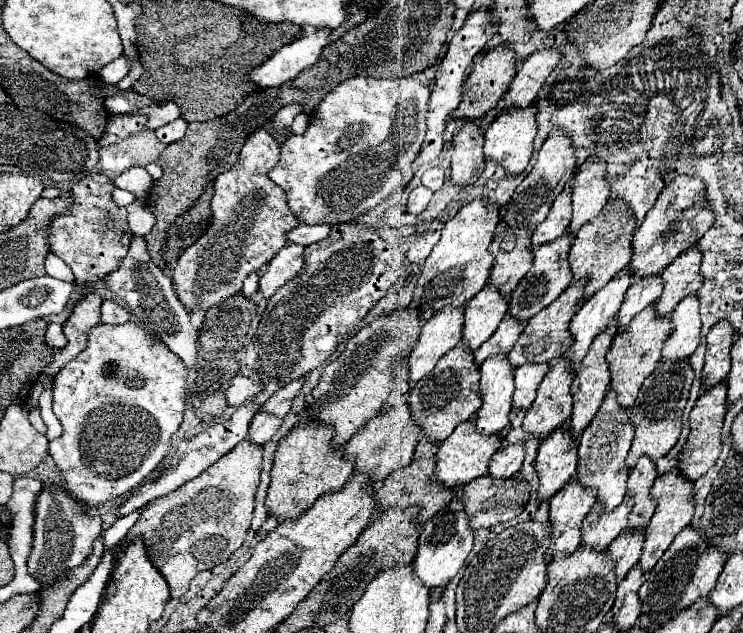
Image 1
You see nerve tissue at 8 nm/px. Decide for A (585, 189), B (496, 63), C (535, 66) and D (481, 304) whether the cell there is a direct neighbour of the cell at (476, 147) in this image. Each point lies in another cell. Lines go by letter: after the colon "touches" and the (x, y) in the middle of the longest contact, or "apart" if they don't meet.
A: apart
B: touches (471, 120)
C: apart
D: apart

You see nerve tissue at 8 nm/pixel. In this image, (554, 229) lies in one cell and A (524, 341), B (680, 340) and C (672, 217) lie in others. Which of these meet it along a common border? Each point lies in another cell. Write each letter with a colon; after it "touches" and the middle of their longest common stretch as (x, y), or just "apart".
A: apart
B: apart
C: apart

